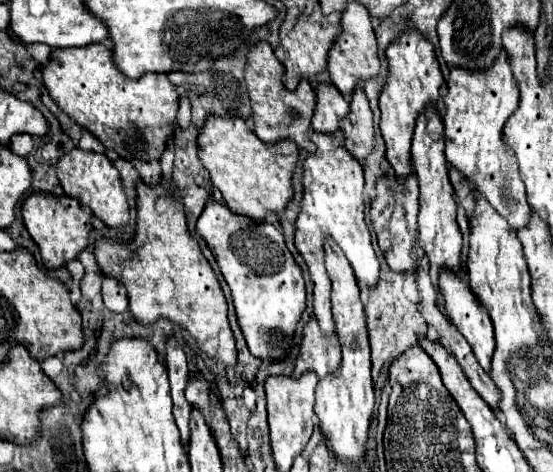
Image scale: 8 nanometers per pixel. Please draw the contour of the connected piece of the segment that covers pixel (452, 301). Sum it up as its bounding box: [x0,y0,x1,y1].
[438,269,494,371]

